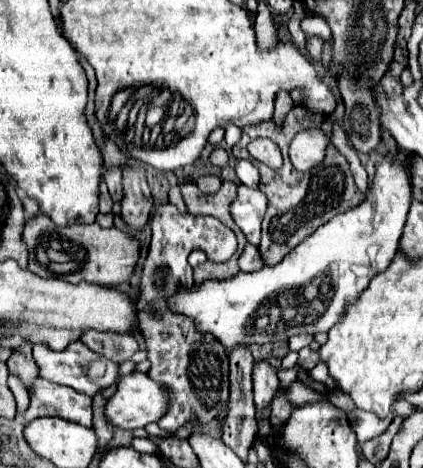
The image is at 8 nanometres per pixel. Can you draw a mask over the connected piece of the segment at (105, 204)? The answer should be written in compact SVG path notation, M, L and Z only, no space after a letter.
M101 177L101 183L99 183L99 209L101 209L101 213L111 213L111 207L113 207L113 201L107 195L107 185Z

